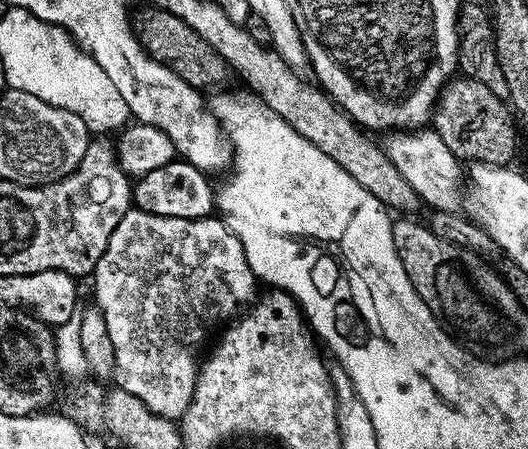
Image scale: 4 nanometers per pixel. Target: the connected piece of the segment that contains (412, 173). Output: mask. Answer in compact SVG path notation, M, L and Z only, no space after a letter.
M434 128L392 130L382 138L381 146L405 181L413 186L420 200L429 205L428 208L443 212L458 212L461 209L463 191L460 191L459 183L462 164Z

